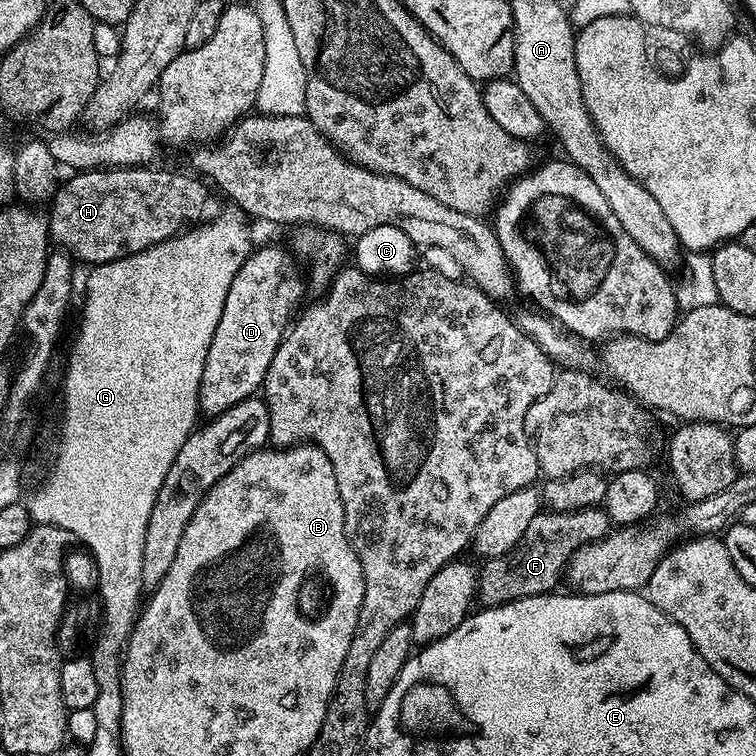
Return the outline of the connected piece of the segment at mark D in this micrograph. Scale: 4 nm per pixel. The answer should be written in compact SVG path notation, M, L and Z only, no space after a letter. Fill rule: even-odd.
M268 244L265 248L257 247L248 255L238 274L234 274L234 282L230 282L226 306L222 306L222 318L218 318L218 326L206 356L206 366L202 366L200 411L205 417L221 416L230 410L230 406L238 406L238 402L253 399L263 389L270 362L293 323L303 296L304 280L300 277L300 268L286 249Z

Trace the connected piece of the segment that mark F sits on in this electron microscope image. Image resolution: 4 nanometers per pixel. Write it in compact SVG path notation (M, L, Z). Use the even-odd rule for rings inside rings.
M603 507L583 508L573 512L553 512L551 510L541 510L526 532L522 535L515 549L507 556L500 556L496 559L489 559L485 568L478 576L478 600L481 605L491 606L493 604L509 604L515 600L521 600L527 596L542 596L553 591L552 588L565 575L568 563L572 560L572 555L582 546L592 544L608 535L610 531L610 519L607 511Z

